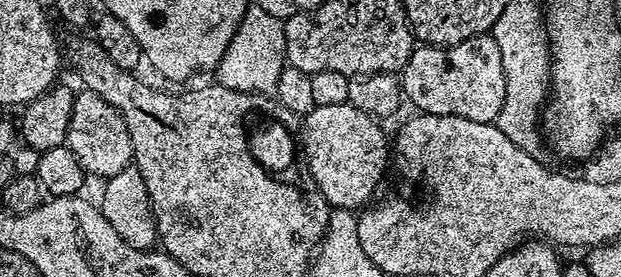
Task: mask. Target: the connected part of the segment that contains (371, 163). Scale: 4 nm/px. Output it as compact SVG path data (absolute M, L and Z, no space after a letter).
M349 104L337 107L316 105L302 121L301 153L307 156L307 170L313 175L321 195L336 210L362 210L372 200L370 197L383 177L383 168L389 165L389 137L383 134L379 126L382 124Z

